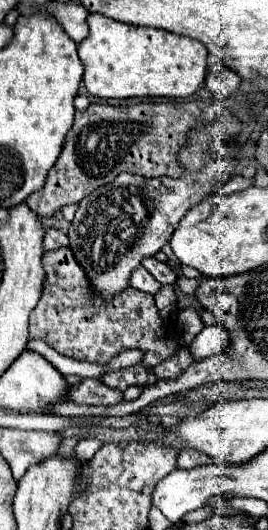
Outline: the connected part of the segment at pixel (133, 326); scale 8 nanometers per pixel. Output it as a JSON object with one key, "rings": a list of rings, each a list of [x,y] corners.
{"rings":[[[69,248],[45,252],[43,268],[47,274],[43,296],[35,306],[35,310],[31,312],[29,334],[33,338],[45,340],[63,356],[97,362],[97,364],[105,364],[107,360],[111,360],[123,350],[141,348],[145,350],[145,358],[141,364],[125,370],[109,372],[101,378],[101,382],[119,392],[125,392],[129,386],[147,386],[155,382],[157,376],[153,374],[153,368],[161,360],[175,354],[175,350],[181,348],[181,342],[177,336],[177,328],[161,320],[153,296],[139,292],[135,288],[127,288],[125,292],[121,292],[109,302],[93,302],[85,272],[83,268],[79,268]]]}

